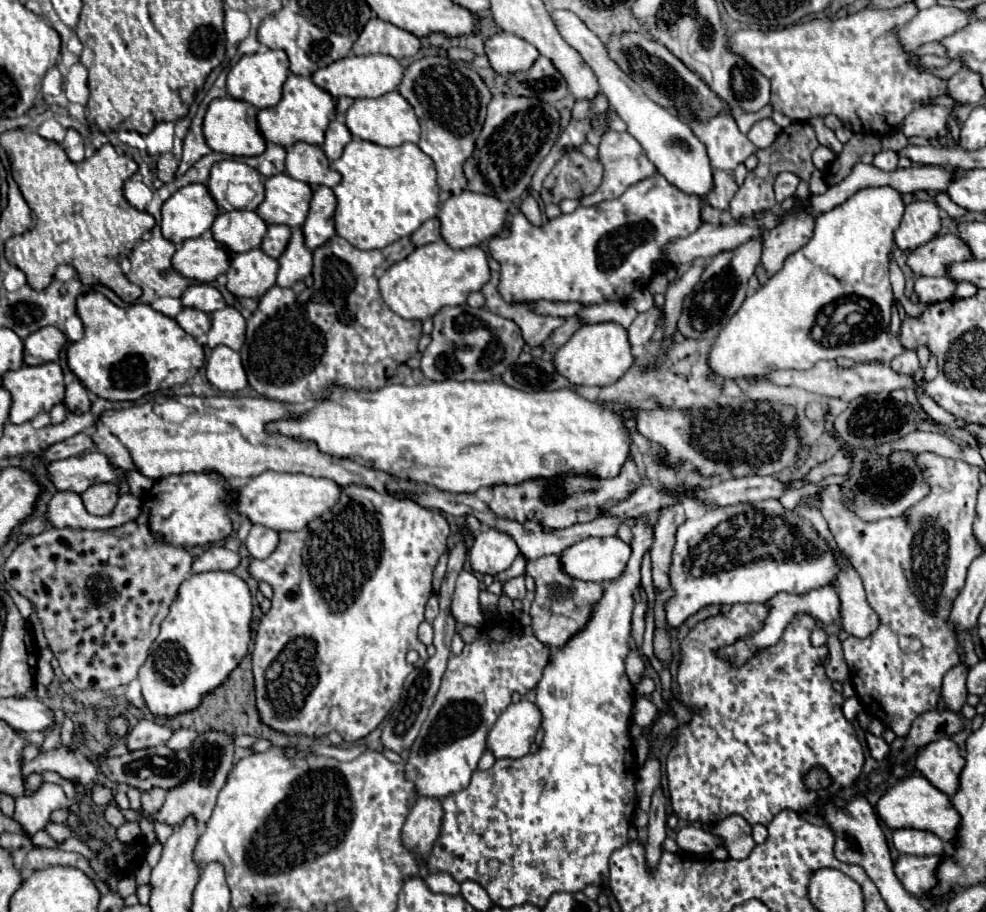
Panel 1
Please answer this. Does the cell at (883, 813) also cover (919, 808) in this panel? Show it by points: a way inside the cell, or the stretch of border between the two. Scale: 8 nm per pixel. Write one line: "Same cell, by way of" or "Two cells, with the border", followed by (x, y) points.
Same cell, by way of (898, 799), (917, 806)

